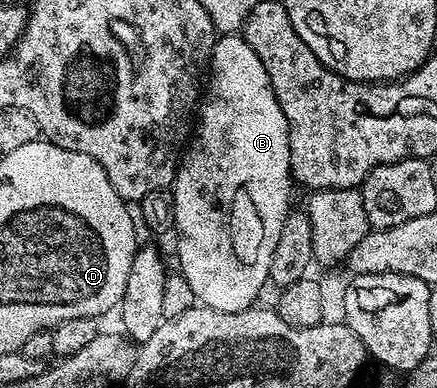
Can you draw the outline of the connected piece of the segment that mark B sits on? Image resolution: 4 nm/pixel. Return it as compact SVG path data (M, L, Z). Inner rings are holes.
M223 33L216 38L215 48L211 51L211 62L209 64L209 82L205 87L205 98L197 111L199 123L194 128L195 140L190 140L189 146L182 152L179 160L179 170L175 173L173 194L175 197L175 225L174 230L179 231L179 267L178 270L189 281L196 300L202 306L212 307L225 313L237 313L246 311L248 307L256 302L255 299L263 291L263 286L268 286L271 274L269 265L273 257L273 249L277 249L277 237L281 237L283 222L289 210L287 204L287 190L293 187L291 178L291 150L289 149L289 129L285 121L285 113L277 101L277 97L271 88L269 73L265 73L265 65L261 65L261 59L247 40L239 33Z

